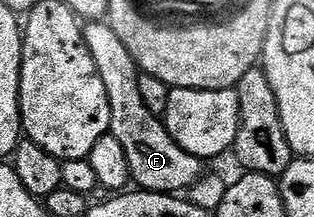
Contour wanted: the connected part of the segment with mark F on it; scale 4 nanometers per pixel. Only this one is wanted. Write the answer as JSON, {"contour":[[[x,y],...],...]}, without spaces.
{"contour":[[[88,23],[83,29],[83,37],[89,46],[89,54],[93,54],[93,62],[105,82],[111,111],[110,135],[115,136],[117,142],[121,142],[125,149],[132,181],[148,192],[186,193],[204,177],[204,161],[185,151],[171,137],[162,119],[153,115],[149,106],[145,106],[139,89],[140,69],[129,50],[125,50],[125,42],[121,42],[121,38],[117,38],[117,34],[111,29],[110,23]]]}

